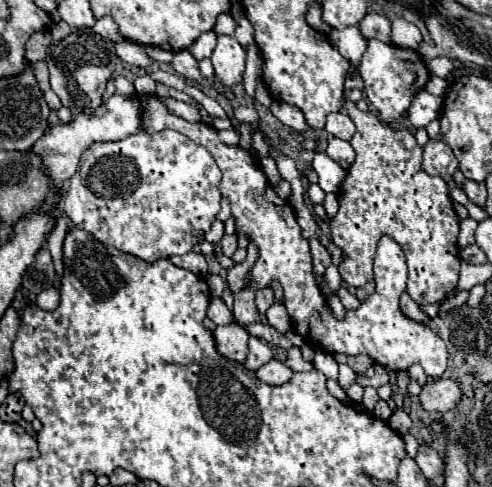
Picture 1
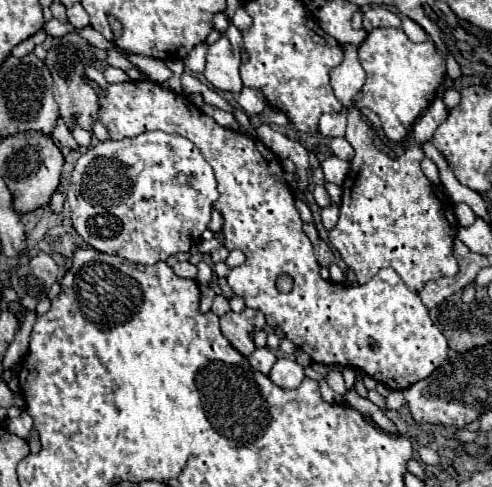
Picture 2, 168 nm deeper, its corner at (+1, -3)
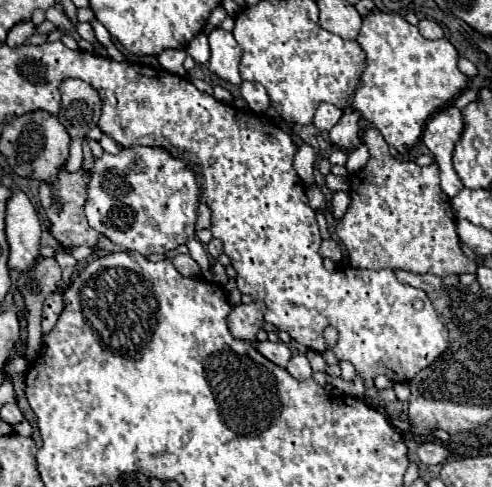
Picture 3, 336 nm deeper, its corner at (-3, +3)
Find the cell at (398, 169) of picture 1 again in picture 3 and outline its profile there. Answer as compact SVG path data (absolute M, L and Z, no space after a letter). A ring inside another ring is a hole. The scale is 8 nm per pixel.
M375 128L363 130L363 144L369 148L367 164L349 176L349 196L351 204L345 216L337 222L337 236L347 248L349 264L353 268L391 268L405 270L413 274L475 274L475 260L467 258L461 252L457 230L455 230L455 212L451 208L449 196L441 192L439 186L439 168L437 164L419 166L415 162L399 162L389 154L389 146Z

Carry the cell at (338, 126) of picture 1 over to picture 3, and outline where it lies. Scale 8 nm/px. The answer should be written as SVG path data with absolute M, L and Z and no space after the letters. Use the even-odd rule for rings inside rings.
M321 104L315 112L315 118L313 118L313 124L319 128L319 130L331 130L343 116L343 110L339 110L337 106L333 104Z

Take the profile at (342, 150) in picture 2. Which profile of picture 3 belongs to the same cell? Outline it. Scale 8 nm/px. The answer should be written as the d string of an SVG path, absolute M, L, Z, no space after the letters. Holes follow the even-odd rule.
M351 110L351 112L345 112L343 118L339 120L339 124L329 132L331 140L343 148L343 150L355 150L361 146L361 140L359 140L359 120L361 120L361 114Z

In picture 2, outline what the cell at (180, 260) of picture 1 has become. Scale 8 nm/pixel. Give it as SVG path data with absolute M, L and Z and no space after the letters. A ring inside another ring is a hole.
M181 260L173 266L173 272L179 276L179 278L195 278L197 276L197 268L193 264L189 264L187 260Z

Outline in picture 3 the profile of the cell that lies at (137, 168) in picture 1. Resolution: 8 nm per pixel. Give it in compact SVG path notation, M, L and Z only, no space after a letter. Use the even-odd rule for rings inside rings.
M131 146L121 148L119 154L103 152L101 158L93 160L87 182L87 202L85 216L91 228L101 236L109 238L123 250L135 250L143 256L161 254L187 244L195 236L197 208L199 208L201 188L197 184L197 174L183 160L175 158L167 148L161 146Z

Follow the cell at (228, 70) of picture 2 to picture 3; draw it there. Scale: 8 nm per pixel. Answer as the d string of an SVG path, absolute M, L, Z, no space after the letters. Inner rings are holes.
M221 28L213 30L209 34L209 46L211 46L211 58L207 62L209 70L217 74L219 78L239 86L241 76L239 76L239 60L241 60L241 48L235 42L231 32L225 32Z

